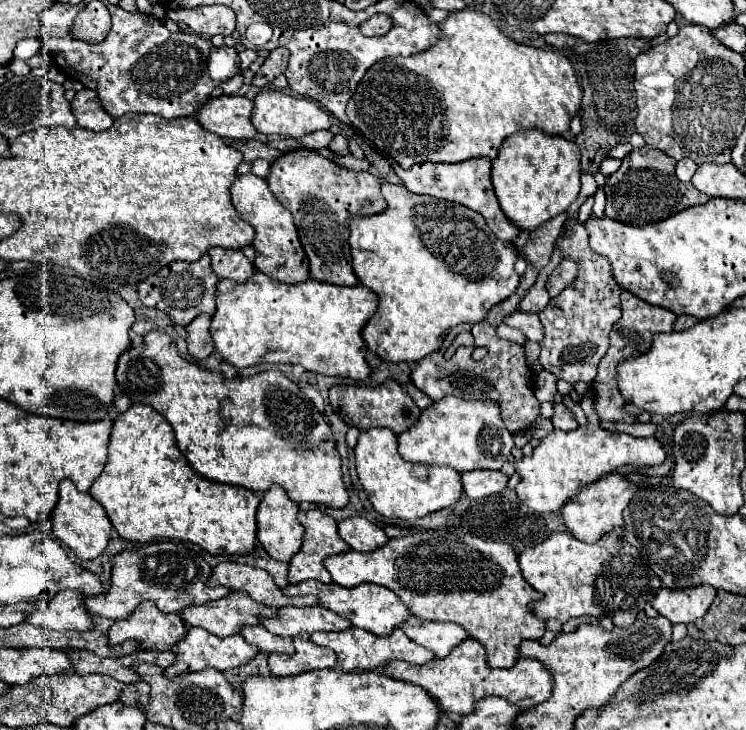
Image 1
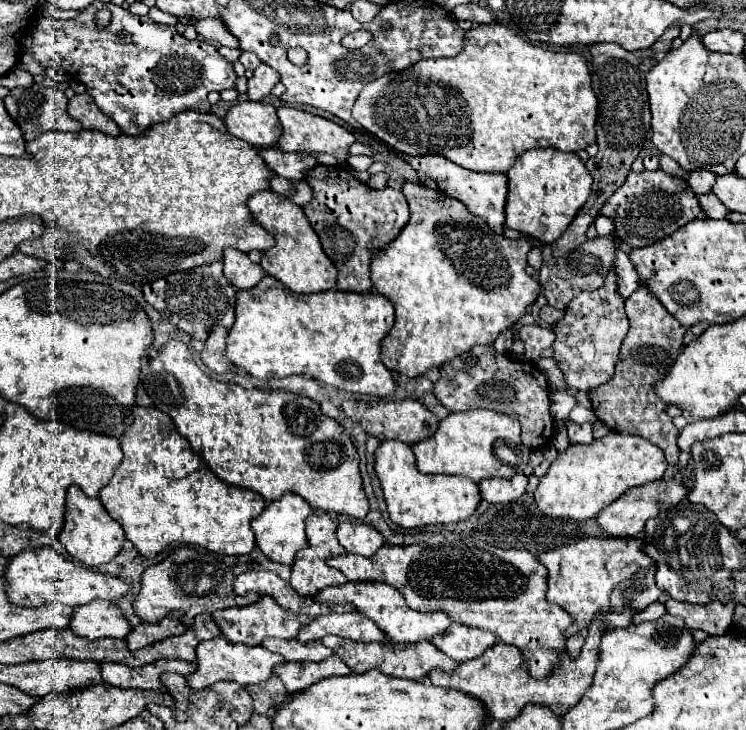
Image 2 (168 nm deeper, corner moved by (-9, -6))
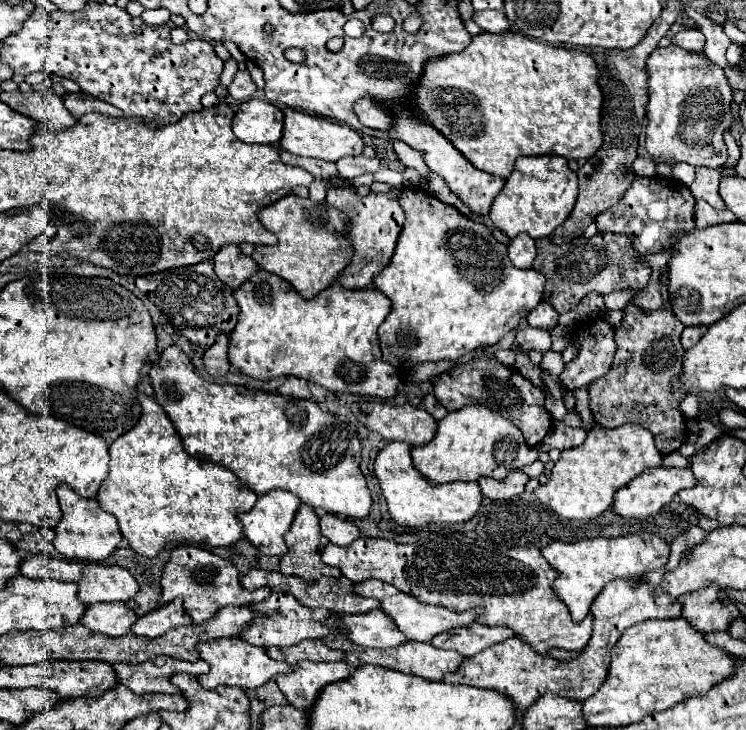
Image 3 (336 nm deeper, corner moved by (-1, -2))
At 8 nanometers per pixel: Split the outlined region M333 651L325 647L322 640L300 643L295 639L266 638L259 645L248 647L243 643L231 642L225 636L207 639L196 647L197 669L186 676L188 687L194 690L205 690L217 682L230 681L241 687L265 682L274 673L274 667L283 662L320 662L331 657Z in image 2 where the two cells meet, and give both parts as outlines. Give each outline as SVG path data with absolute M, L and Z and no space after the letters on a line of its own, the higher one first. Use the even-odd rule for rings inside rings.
M225 636L207 639L196 647L197 669L186 676L188 687L194 690L205 690L217 682L230 681L241 687L252 686L265 682L274 673L274 667L285 662L285 658L278 653L265 649L262 645L248 647L243 643L231 642Z
M266 638L260 645L285 658L285 662L320 662L333 654L322 640L300 643L295 639Z

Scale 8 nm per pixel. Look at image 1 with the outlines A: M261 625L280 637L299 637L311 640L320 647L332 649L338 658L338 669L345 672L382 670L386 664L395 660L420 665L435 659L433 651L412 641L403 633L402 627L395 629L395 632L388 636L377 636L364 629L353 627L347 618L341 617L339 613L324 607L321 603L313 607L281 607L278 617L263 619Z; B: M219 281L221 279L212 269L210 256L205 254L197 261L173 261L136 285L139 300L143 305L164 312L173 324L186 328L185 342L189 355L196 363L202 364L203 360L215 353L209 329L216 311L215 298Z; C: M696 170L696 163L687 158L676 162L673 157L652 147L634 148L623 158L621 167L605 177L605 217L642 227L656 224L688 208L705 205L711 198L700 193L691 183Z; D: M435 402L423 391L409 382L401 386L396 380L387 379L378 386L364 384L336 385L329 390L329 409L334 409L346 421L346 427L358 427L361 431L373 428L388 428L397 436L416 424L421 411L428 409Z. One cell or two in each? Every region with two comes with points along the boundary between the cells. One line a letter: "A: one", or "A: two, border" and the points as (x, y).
A: two, border (352, 627), (338, 631), (316, 631), (309, 637), (310, 639)
B: two, border (211, 316), (207, 313), (199, 314), (184, 327)
C: two, border (677, 162), (674, 170), (675, 176), (681, 182), (690, 182)
D: two, border (405, 386), (405, 391), (421, 410)

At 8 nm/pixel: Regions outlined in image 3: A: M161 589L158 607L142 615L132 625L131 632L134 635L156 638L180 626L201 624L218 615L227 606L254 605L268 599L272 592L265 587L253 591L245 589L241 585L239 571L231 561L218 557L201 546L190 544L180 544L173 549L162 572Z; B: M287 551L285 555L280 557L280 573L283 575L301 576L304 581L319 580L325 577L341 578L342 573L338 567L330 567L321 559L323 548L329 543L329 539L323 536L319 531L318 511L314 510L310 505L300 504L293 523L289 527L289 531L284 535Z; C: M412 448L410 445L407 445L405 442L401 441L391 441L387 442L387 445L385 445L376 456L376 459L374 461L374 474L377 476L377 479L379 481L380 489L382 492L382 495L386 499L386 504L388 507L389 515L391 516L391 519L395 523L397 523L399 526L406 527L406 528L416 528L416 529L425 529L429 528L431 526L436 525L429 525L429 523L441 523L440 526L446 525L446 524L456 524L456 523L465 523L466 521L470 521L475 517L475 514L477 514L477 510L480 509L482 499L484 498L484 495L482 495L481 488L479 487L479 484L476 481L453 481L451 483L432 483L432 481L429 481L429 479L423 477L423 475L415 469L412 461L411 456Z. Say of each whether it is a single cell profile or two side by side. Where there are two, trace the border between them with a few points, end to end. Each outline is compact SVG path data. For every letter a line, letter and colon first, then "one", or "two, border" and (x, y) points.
A: two, border (158, 606), (179, 597), (183, 602), (186, 613), (193, 622)
B: one
C: one

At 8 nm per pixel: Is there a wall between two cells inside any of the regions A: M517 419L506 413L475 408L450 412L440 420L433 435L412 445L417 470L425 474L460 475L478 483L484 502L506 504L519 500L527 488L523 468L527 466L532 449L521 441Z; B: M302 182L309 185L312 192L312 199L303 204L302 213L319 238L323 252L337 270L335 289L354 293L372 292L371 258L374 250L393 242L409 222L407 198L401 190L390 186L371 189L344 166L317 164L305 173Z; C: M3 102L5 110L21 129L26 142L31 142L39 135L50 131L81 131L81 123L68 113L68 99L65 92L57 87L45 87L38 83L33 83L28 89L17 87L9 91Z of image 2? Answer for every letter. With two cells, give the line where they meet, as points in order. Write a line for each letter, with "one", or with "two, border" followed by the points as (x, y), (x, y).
A: two, border (522, 473), (519, 472), (510, 478), (490, 476), (478, 483)
B: one
C: one

